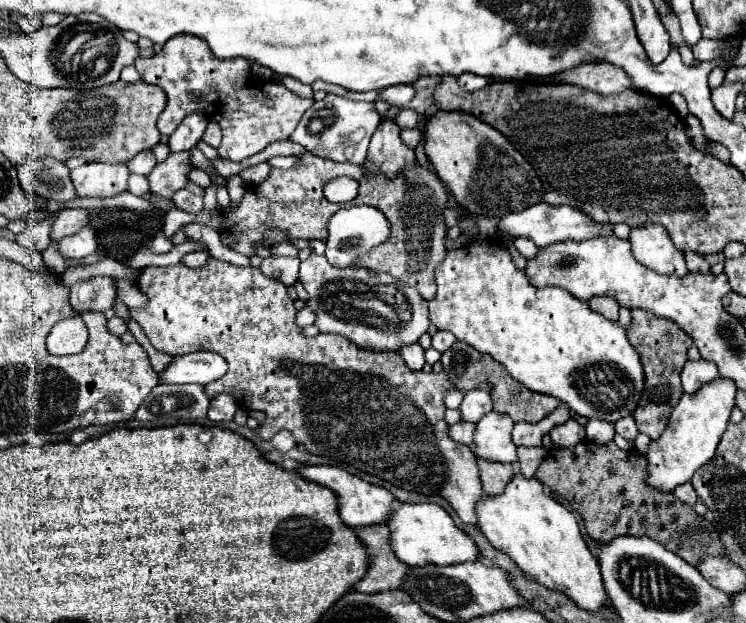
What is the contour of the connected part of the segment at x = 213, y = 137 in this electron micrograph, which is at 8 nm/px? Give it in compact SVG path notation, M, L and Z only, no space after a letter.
M209 121L207 129L203 133L203 141L215 149L221 145L221 127L215 121Z

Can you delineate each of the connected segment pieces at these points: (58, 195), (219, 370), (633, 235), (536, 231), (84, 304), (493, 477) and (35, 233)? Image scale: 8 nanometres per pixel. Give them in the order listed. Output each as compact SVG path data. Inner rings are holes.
M37 159L17 167L21 187L37 197L71 201L75 199L75 189L69 177L69 167L57 159Z
M197 351L173 357L169 367L159 375L159 383L199 383L207 385L227 373L227 361L213 351Z
M659 223L633 227L629 233L629 243L633 257L653 271L671 273L671 275L689 273L683 253L675 249L665 227L659 227Z
M537 203L521 213L511 213L501 217L499 223L499 233L505 233L511 239L517 237L529 237L531 241L535 241L535 245L545 247L551 245L555 241L565 241L565 239L589 239L593 235L611 235L613 233L613 225L611 223L595 223L591 221L587 215L579 213L573 207L549 207L545 203Z
M95 277L75 283L69 291L69 303L75 311L107 311L115 301L115 281L107 277Z
M477 459L477 463L479 463L481 481L483 481L483 491L487 495L499 495L511 481L511 475L519 471L517 463L493 463L485 459Z
M53 213L53 215L45 217L41 223L29 225L23 233L17 235L15 241L17 241L21 247L27 247L27 249L31 249L31 251L39 251L39 253L45 251L45 249L49 247L49 229L51 229L55 217L57 217L57 215Z

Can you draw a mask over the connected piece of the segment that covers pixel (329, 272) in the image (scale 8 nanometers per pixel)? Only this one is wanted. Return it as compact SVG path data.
M311 255L300 264L299 281L309 293L307 307L317 313L315 325L321 333L345 335L373 351L393 351L417 343L429 327L427 301L413 287L387 273L357 267L337 269L325 257Z

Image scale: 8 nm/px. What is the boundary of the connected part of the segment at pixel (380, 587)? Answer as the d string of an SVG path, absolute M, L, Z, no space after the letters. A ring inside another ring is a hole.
M375 525L375 527L361 527L355 531L359 541L367 547L369 551L369 567L367 575L355 583L355 591L359 593L381 593L381 591L391 591L399 589L407 575L407 565L403 565L393 551L389 549L389 529L385 525Z

